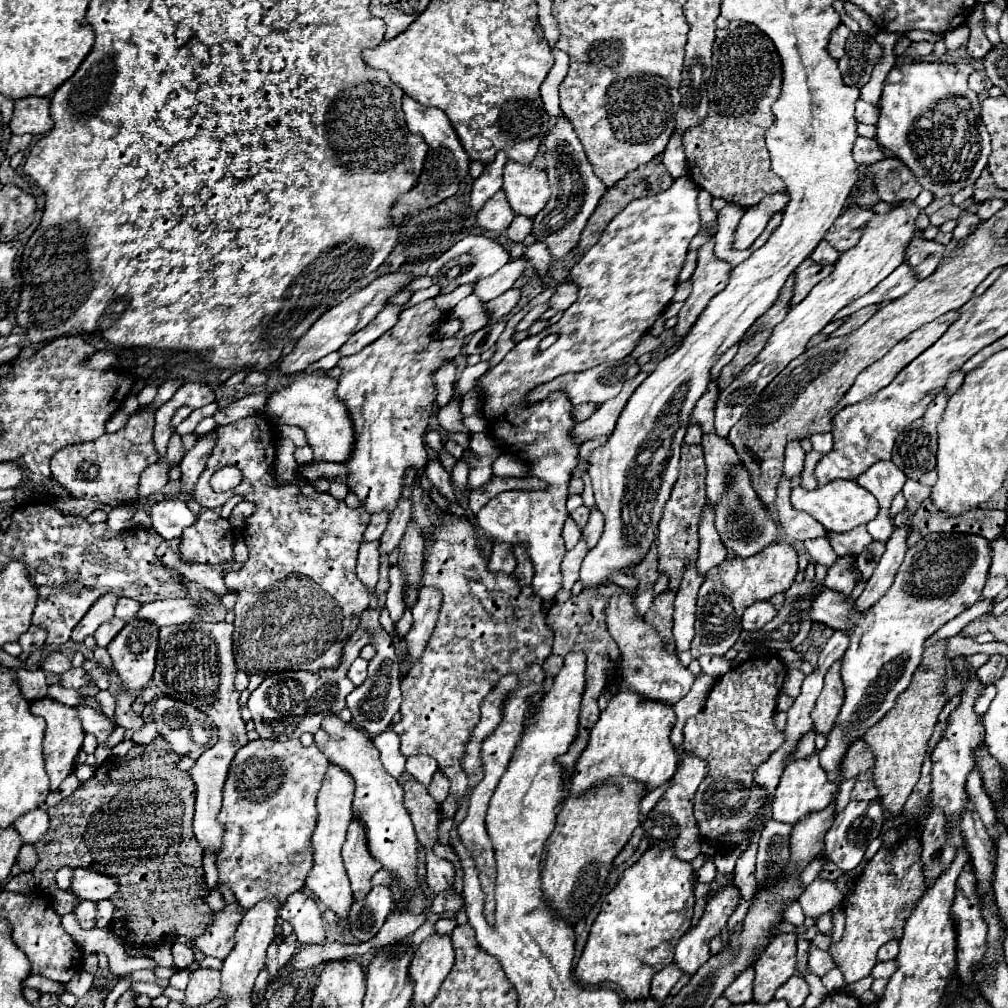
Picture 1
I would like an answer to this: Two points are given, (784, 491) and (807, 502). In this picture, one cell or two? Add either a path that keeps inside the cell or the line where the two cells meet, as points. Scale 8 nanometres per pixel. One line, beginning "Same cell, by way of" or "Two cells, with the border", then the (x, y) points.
Two cells, with the border (793, 488), (790, 496), (791, 505), (797, 511), (807, 513), (807, 515), (819, 521), (826, 529), (826, 532)

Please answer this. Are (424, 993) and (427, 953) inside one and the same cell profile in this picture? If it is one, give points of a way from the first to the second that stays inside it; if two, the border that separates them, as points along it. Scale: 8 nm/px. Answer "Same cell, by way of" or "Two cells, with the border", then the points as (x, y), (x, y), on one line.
Same cell, by way of (428, 991), (435, 963)

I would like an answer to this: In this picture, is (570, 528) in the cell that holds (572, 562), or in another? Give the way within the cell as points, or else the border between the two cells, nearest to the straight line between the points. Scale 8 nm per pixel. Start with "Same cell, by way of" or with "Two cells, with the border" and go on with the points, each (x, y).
Two cells, with the border (568, 550), (573, 549), (573, 547), (577, 545), (578, 540), (582, 538)

